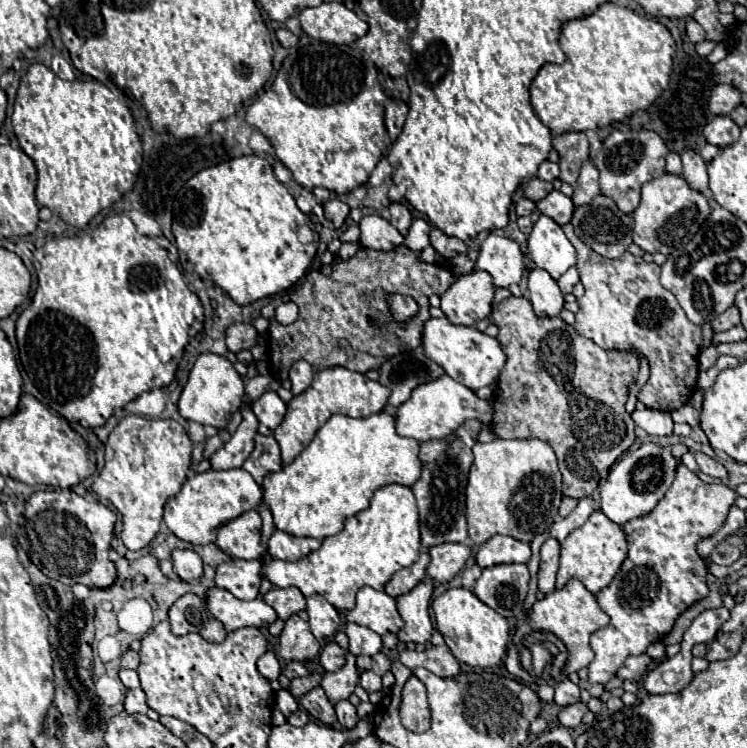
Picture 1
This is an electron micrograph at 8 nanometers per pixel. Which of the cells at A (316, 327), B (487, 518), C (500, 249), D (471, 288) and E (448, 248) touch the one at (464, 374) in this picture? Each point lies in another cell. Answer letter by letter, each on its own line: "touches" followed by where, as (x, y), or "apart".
A: touches (421, 331)
B: apart
C: apart
D: touches (457, 324)
E: apart

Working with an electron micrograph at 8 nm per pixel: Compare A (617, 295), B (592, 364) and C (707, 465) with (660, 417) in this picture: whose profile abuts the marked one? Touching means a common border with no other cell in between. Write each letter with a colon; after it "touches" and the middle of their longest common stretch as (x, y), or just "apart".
A: touches (658, 409)
B: touches (633, 422)
C: apart

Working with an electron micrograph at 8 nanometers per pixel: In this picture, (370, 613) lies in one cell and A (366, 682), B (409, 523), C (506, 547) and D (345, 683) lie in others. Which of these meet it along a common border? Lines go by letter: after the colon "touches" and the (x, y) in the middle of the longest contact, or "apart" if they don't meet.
A: apart
B: touches (358, 591)
C: apart
D: apart

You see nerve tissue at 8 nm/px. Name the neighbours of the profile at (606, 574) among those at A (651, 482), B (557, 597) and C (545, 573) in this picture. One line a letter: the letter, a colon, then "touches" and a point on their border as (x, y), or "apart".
A: touches (609, 518)
B: touches (580, 582)
C: touches (558, 565)

